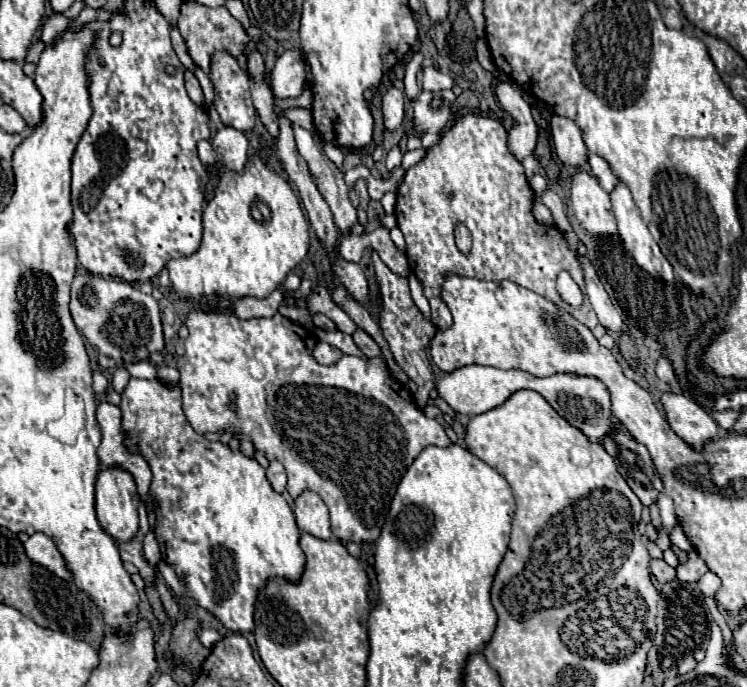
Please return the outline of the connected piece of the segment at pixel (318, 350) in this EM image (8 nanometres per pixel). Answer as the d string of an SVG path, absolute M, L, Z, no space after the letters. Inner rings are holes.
M318 342L318 346L314 348L314 358L320 364L336 364L342 358L342 352L326 342Z

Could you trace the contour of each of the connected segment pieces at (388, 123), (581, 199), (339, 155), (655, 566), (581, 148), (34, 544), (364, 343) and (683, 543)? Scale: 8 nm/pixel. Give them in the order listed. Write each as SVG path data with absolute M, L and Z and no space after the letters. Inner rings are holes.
M388 88L388 92L382 96L382 114L384 114L384 126L388 130L394 130L400 126L404 118L404 92L398 88Z
M584 170L572 178L572 208L580 226L592 238L610 238L618 234L608 192Z
M318 133L317 136L323 146L325 154L328 156L328 158L330 158L330 160L332 160L332 162L334 162L334 164L336 164L336 166L338 166L338 168L341 168L344 161L344 153L342 149L325 142L321 135Z
M652 558L652 560L650 560L650 570L652 570L652 574L656 576L658 582L670 582L670 580L674 580L674 576L676 576L676 570L674 570L672 566L668 566L662 558L660 558L660 560Z
M552 116L550 128L560 162L564 166L582 168L588 162L588 150L582 140L580 128L570 118L564 116Z
M34 534L28 538L28 542L24 542L24 548L26 548L30 560L36 560L36 564L44 564L44 568L54 572L56 576L72 582L72 572L66 568L66 560L58 552L58 548L50 536Z
M356 330L354 334L352 334L352 338L354 338L354 342L356 342L356 346L360 348L360 352L364 354L364 356L368 356L368 358L374 358L374 356L380 356L380 348L378 348L378 344L364 332L364 330Z
M676 524L676 526L672 528L672 532L670 532L670 540L672 540L672 544L674 544L674 546L678 546L678 548L680 548L680 550L684 550L684 552L694 550L692 542L688 540L688 536L684 534L684 530L682 530L682 526L680 526L680 524Z

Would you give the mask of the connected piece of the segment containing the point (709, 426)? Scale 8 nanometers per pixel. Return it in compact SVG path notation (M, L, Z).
M662 394L662 404L670 428L694 450L700 452L706 442L718 436L718 426L710 414L684 394Z

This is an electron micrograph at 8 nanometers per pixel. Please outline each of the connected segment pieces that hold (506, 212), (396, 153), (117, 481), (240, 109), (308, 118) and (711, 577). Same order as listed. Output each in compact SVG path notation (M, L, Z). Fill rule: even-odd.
M466 114L456 124L442 134L440 142L432 146L426 152L426 158L406 170L404 180L398 186L396 192L396 220L400 230L404 232L406 238L406 258L408 264L412 264L414 274L424 286L424 294L430 302L432 308L432 322L438 330L446 330L452 324L450 310L446 302L440 298L440 290L444 284L446 274L458 274L466 278L478 278L478 280L510 280L516 282L536 294L546 296L548 300L560 304L566 312L576 316L582 324L586 324L590 330L596 328L598 318L596 312L592 310L592 304L588 296L584 294L584 302L574 308L566 304L560 294L556 292L556 276L562 270L568 270L572 278L578 278L580 288L584 290L584 278L580 272L580 262L578 262L578 252L570 250L562 232L556 226L542 226L534 220L532 216L532 204L534 204L534 194L528 186L528 180L524 176L522 164L514 158L514 154L508 150L508 134L504 126L498 120L484 118L480 114ZM464 224L470 228L472 234L472 250L470 254L462 254L456 244L454 244L454 226Z
M394 146L388 152L388 156L386 156L386 170L388 170L388 174L384 174L384 178L388 178L392 174L392 170L396 170L400 166L400 162L402 162L402 150L400 150L400 146Z
M102 466L96 480L96 516L100 526L118 542L128 542L138 532L138 494L134 478L120 466Z
M226 50L212 54L208 78L214 86L214 106L224 126L248 132L256 124L256 110L250 98L248 76L238 60Z
M288 110L288 112L284 112L284 116L290 118L296 126L314 130L314 122L312 122L312 112L310 110Z
M706 572L700 580L698 580L698 588L702 590L704 596L710 596L714 598L718 588L720 588L720 578L714 574L714 572Z

